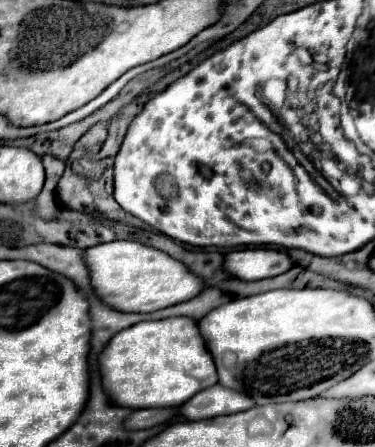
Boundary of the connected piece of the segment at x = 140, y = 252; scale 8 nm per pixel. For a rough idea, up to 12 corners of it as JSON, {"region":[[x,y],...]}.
{"region":[[140,242],[90,246],[96,298],[156,312],[204,290],[168,254]]}

